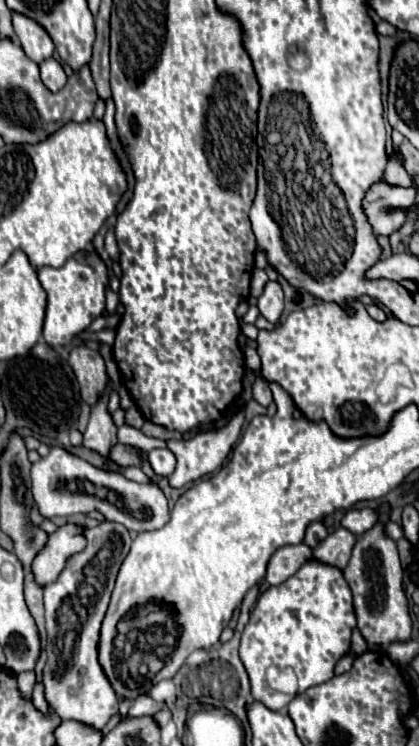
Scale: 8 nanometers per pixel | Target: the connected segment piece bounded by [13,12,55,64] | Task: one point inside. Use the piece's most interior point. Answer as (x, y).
(38, 46)

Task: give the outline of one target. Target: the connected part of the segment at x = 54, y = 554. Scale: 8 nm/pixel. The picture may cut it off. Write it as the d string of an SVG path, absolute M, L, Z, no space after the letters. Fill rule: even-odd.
M65 524L57 532L49 534L45 550L39 552L33 560L33 574L37 584L47 586L53 580L57 580L61 568L65 568L65 560L73 552L81 552L81 548L85 548L85 538L81 536L81 532L83 532L81 526Z

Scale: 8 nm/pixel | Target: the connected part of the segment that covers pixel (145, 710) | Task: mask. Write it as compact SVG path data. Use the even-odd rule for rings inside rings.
M137 698L135 702L133 702L133 706L129 708L129 712L127 712L127 718L139 718L139 716L153 716L153 714L157 714L159 710L163 708L163 704L161 702L155 702L155 700L151 700L151 698Z

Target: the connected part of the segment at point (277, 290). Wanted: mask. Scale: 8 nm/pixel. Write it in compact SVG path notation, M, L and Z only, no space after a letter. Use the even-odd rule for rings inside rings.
M269 282L265 286L265 292L257 300L257 306L261 310L261 316L267 318L271 324L277 324L283 312L283 290L277 282Z

